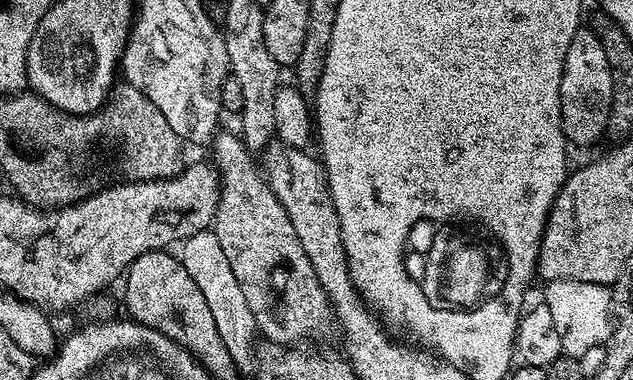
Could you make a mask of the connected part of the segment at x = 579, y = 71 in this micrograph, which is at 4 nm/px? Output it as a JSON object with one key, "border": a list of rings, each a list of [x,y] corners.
{"border":[[[579,27],[578,32],[572,34],[572,46],[568,46],[564,74],[560,78],[560,114],[567,141],[571,145],[594,144],[602,135],[605,137],[611,106],[612,74],[604,46],[600,46],[600,38],[591,28]]]}

